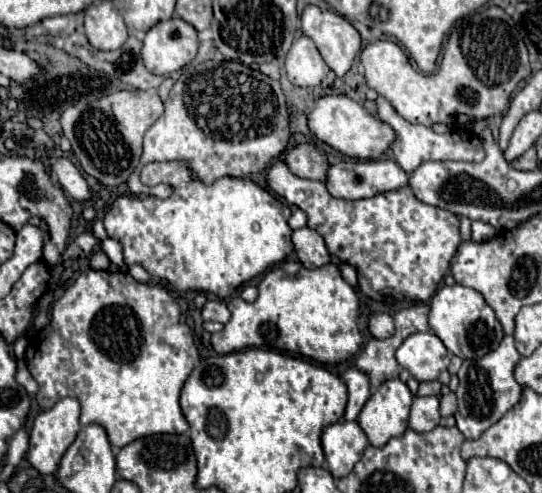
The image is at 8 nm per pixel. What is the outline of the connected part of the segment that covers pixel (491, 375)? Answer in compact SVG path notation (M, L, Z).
M506 336L500 346L478 360L464 360L462 368L458 370L460 386L456 390L458 396L458 410L454 414L458 430L466 436L466 440L480 438L492 424L496 424L508 410L516 406L522 396L522 386L514 378L514 368L520 362L520 354L514 348L514 338Z

